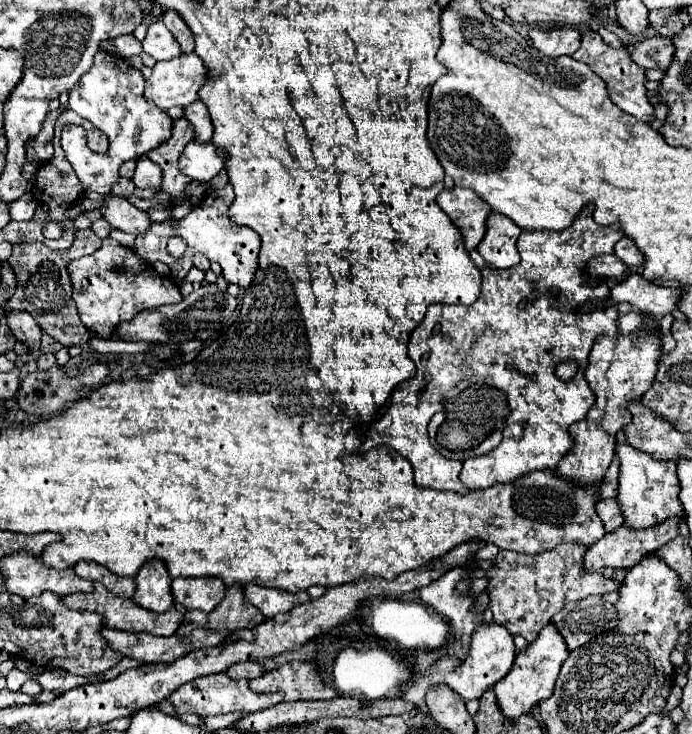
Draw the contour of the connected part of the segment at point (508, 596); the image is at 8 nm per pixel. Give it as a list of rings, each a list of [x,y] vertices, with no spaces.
[[[560,543],[556,549],[538,555],[500,551],[494,557],[494,565],[486,571],[486,589],[494,621],[504,625],[510,635],[522,635],[528,643],[532,643],[538,637],[538,631],[548,625],[550,617],[558,613],[564,603],[580,601],[588,595],[618,591],[620,585],[612,579],[606,579],[602,573],[586,573],[582,569],[584,553],[586,547],[576,543]]]

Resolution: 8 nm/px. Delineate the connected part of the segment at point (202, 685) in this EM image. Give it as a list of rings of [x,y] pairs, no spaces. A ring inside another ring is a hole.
[[[214,673],[208,677],[198,677],[196,681],[182,685],[180,689],[176,689],[170,695],[170,701],[172,701],[174,709],[178,711],[178,715],[196,713],[200,717],[222,715],[222,713],[254,713],[254,711],[268,709],[268,707],[280,703],[282,699],[284,699],[284,693],[256,693],[248,687],[246,679],[234,681],[234,679],[226,677],[226,673]]]

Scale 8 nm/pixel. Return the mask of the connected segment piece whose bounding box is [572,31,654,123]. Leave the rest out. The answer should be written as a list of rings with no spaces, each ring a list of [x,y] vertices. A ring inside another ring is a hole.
[[[586,31],[586,33],[582,35],[582,45],[580,45],[580,49],[578,49],[572,57],[574,57],[576,61],[584,61],[594,73],[598,73],[598,77],[604,79],[612,103],[618,105],[624,113],[634,115],[636,119],[646,121],[646,123],[654,119],[654,115],[652,115],[652,105],[648,103],[648,97],[646,97],[646,87],[644,87],[646,77],[644,77],[644,69],[642,69],[640,65],[636,65],[636,63],[628,57],[628,53],[626,53],[622,47],[612,49],[612,47],[608,47],[608,45],[602,41],[602,37],[600,37],[596,31]]]

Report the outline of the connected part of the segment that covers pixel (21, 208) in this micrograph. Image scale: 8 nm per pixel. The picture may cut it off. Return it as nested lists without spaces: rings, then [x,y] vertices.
[[[26,193],[14,203],[10,203],[10,215],[14,221],[30,221],[34,217],[36,207],[38,207],[38,199],[32,193]]]

